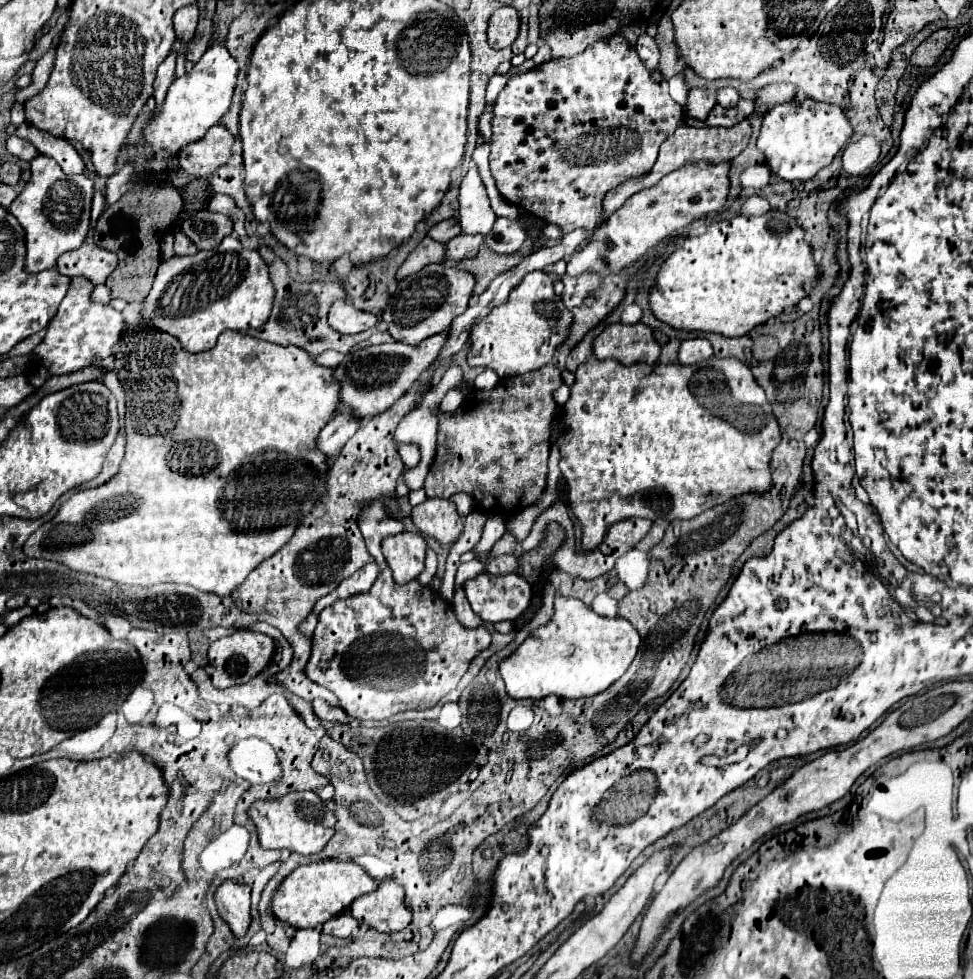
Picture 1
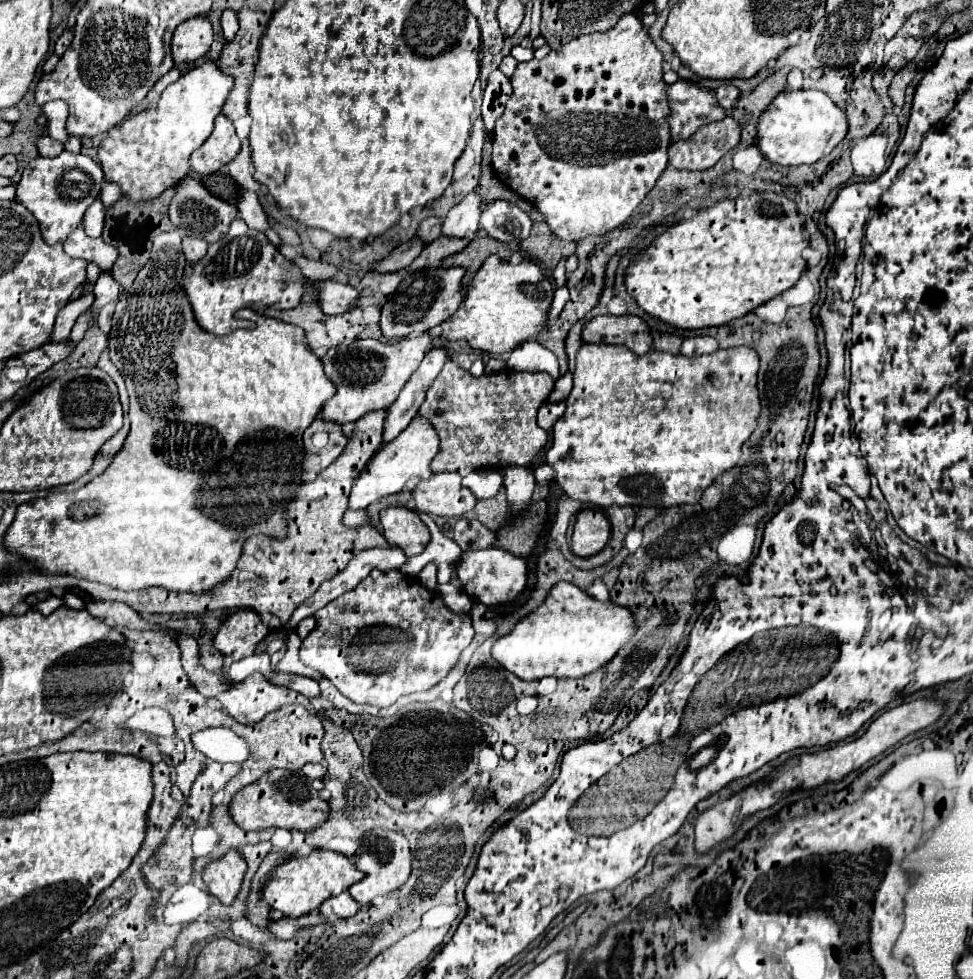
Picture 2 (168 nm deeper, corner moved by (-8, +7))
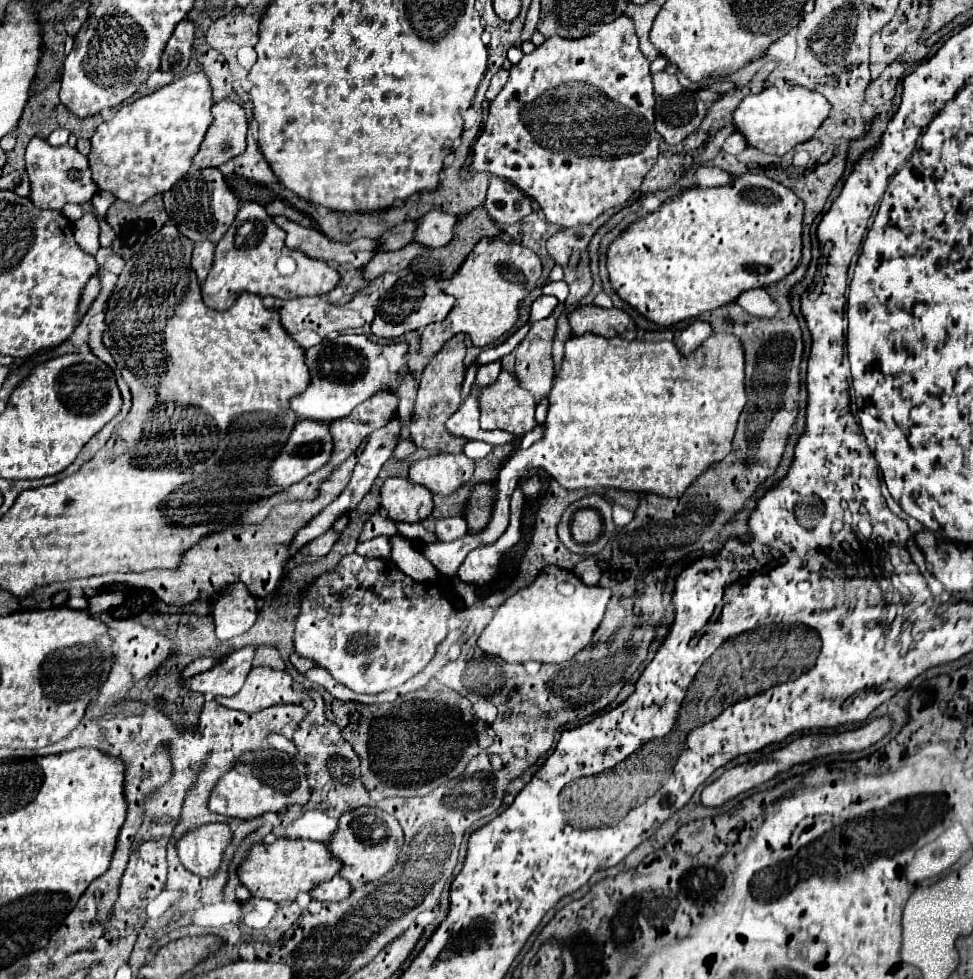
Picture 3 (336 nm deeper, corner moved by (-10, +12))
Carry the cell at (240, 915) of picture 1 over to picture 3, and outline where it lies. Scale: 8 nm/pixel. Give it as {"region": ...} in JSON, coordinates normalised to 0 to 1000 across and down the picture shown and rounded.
{"region":[[[232,842],[206,844],[183,860],[183,874],[187,883],[208,895],[218,897],[228,885],[230,868],[238,862],[238,848]]]}

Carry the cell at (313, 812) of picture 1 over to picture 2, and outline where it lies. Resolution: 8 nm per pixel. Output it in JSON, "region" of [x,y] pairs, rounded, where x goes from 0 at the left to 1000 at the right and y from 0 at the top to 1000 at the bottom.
{"region":[[[277,785],[261,800],[249,804],[236,818],[234,830],[236,837],[253,847],[253,849],[269,849],[273,845],[290,845],[290,847],[306,847],[312,851],[323,849],[335,839],[339,824],[327,812],[327,806],[314,792],[300,790],[294,785]]]}

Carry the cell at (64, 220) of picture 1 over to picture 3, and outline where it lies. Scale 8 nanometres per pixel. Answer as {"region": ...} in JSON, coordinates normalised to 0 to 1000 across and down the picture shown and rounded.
{"region":[[[33,141],[31,149],[27,151],[27,176],[31,182],[31,204],[37,212],[51,212],[64,217],[68,208],[90,208],[99,198],[101,190],[95,186],[95,176],[90,170],[90,161],[84,159],[78,151],[66,149],[51,149],[43,141]]]}

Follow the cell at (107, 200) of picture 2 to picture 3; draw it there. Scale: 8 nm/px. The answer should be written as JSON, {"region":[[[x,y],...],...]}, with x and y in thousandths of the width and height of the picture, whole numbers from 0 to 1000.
{"region":[[[101,194],[101,196],[97,198],[97,202],[95,202],[95,210],[99,212],[101,221],[107,221],[107,219],[109,219],[109,215],[117,208],[117,204],[119,204],[119,200],[117,200],[115,196]]]}

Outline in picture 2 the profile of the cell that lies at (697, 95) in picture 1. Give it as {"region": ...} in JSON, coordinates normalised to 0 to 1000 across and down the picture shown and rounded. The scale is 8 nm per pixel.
{"region":[[[697,81],[695,85],[684,87],[684,99],[689,109],[689,117],[684,120],[689,128],[689,146],[709,142],[721,128],[746,120],[736,97],[732,93],[717,91],[709,83]]]}

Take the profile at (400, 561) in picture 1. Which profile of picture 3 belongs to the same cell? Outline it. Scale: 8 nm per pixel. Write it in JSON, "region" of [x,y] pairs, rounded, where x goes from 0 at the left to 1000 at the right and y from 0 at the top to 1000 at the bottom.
{"region":[[[399,488],[391,501],[391,515],[403,533],[436,533],[444,525],[444,505],[415,488]]]}

